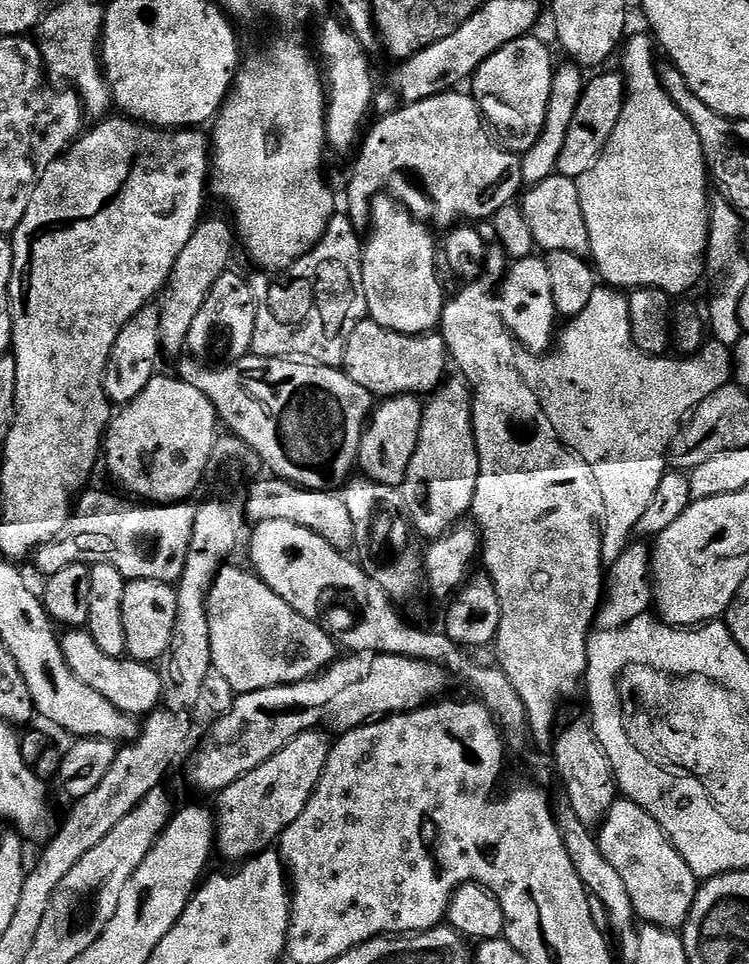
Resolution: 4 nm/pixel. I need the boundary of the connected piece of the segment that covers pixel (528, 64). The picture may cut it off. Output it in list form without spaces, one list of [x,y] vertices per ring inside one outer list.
[[[536,34],[522,36],[502,46],[490,54],[482,66],[478,66],[470,81],[471,95],[485,121],[497,133],[505,132],[512,139],[506,144],[507,151],[517,154],[529,152],[543,134],[544,125],[548,123],[553,75],[552,52]]]

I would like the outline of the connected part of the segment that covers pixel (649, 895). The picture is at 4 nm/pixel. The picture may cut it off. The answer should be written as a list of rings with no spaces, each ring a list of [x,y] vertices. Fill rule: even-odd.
[[[618,798],[610,806],[604,823],[599,825],[598,843],[606,862],[618,870],[618,878],[622,878],[626,894],[630,894],[637,917],[644,924],[657,924],[659,928],[683,929],[696,901],[698,881],[682,854],[668,841],[662,826],[642,806]]]

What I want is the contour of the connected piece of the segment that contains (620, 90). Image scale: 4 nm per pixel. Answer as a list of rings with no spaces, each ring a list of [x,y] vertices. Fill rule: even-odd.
[[[619,71],[604,72],[585,83],[570,130],[562,142],[562,154],[558,154],[558,162],[554,165],[559,175],[579,178],[598,162],[606,142],[610,142],[610,134],[614,134],[614,126],[618,126],[618,118],[622,118],[625,91],[626,81]]]

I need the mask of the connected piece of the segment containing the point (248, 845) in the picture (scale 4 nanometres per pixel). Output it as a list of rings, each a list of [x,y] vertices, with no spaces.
[[[317,729],[303,732],[262,766],[224,788],[218,798],[220,808],[216,810],[216,848],[219,855],[221,852],[234,864],[251,859],[267,851],[301,816],[324,773],[330,747],[327,738],[323,731]]]

